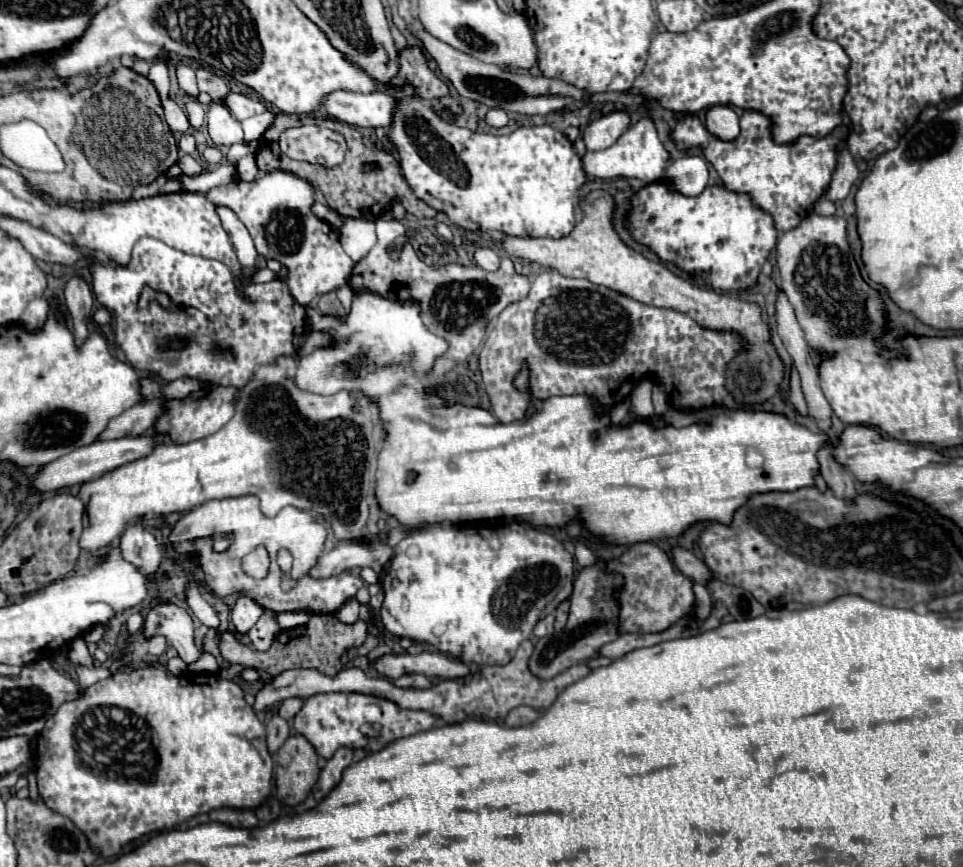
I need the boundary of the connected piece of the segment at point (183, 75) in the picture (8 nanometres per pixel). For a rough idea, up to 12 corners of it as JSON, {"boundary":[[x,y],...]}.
{"boundary":[[179,65],[179,87],[197,97],[197,77],[191,67]]}

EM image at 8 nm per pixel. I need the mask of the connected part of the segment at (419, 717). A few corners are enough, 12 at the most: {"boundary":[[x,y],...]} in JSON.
{"boundary":[[319,693],[293,719],[319,755],[431,729],[429,711],[405,711],[363,693]]}

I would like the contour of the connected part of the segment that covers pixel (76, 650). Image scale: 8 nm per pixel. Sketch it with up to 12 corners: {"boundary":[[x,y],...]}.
{"boundary":[[83,637],[73,639],[71,663],[93,667]]}

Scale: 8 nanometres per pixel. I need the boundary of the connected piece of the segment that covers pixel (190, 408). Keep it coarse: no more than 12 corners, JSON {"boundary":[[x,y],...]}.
{"boundary":[[205,387],[171,403],[159,435],[191,443],[235,413],[235,387]]}

